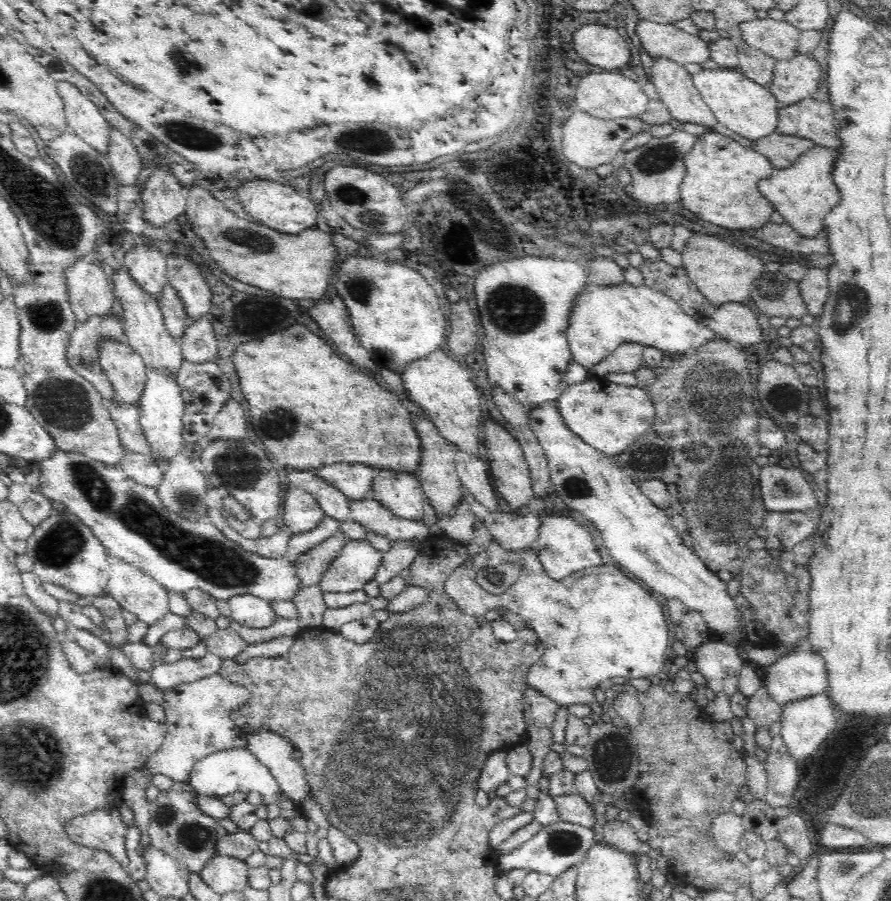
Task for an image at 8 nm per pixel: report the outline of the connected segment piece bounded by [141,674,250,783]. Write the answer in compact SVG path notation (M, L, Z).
M215 674L215 675L212 675L212 676L209 676L209 677L206 677L206 678L203 678L203 679L200 679L200 680L197 680L197 681L194 681L194 682L191 682L191 683L183 683L183 684L180 684L180 685L177 685L177 686L174 686L173 688L168 688L168 689L158 689L158 687L156 687L156 685L154 685L154 682L149 682L152 686L155 686L155 688L157 688L157 690L159 690L159 692L161 692L162 695L164 695L164 709L165 709L165 725L167 726L167 734L163 740L163 743L162 743L162 746L160 746L160 748L158 748L158 752L154 752L152 753L152 756L149 756L148 760L146 760L146 764L144 764L144 766L142 766L141 768L142 769L146 769L146 775L148 775L148 779L151 780L151 778L155 775L155 774L162 774L164 776L168 776L168 778L172 779L175 783L186 783L188 781L188 776L190 776L190 770L191 768L194 766L194 764L196 764L196 762L198 762L199 760L202 760L202 758L204 758L205 756L208 756L208 755L211 755L211 754L214 754L214 753L217 753L217 752L220 752L220 751L223 751L223 750L230 750L230 749L243 749L243 748L246 748L248 749L249 746L248 746L248 733L246 731L243 730L243 728L240 728L237 726L237 724L232 721L232 719L230 719L230 717L228 716L228 714L230 714L230 712L236 708L240 708L240 706L242 706L242 704L246 704L246 701L248 700L248 698L250 697L250 692L246 691L246 688L243 688L242 686L238 686L236 684L233 684L233 682L230 682L229 680L226 680L224 678L222 678L219 674Z

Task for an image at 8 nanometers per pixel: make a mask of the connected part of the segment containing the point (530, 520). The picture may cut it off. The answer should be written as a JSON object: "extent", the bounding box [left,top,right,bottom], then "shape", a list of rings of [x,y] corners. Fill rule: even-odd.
{"extent":[462,486,543,550],"shape":[[[462,486],[462,494],[477,520],[484,523],[506,550],[528,549],[539,537],[543,514],[496,513],[488,511],[465,486]]]}

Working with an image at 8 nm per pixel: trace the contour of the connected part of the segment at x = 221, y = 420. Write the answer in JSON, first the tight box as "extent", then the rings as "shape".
{"extent":[205,398,246,443],"shape":[[[230,398],[215,417],[213,428],[208,432],[205,443],[219,438],[241,440],[242,436],[246,436],[246,412],[238,400]]]}

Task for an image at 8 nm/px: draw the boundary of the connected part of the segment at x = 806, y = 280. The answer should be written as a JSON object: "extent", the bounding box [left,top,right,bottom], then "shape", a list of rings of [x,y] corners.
{"extent":[798,267,829,319],"shape":[[[810,267],[805,272],[804,278],[798,282],[807,314],[812,314],[817,319],[822,314],[824,304],[829,296],[827,270],[828,268]]]}

